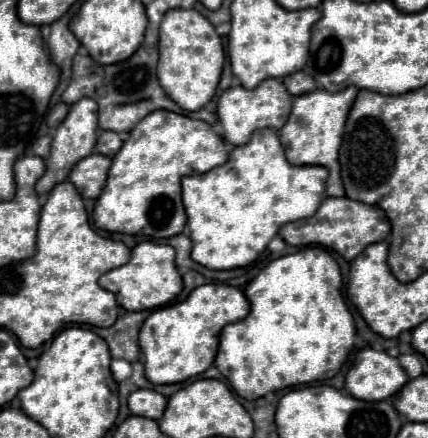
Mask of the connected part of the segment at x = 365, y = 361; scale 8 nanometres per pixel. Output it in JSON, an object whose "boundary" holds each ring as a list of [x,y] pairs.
{"boundary":[[[365,348],[357,354],[345,376],[345,390],[353,394],[353,398],[377,402],[397,394],[407,380],[409,378],[405,376],[405,370],[399,366],[397,358],[389,356],[387,352]]]}

